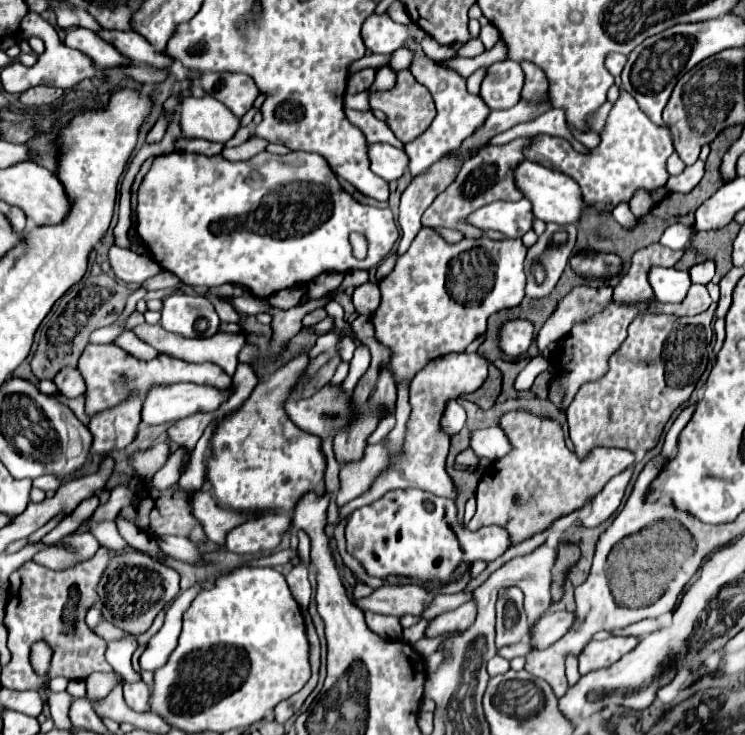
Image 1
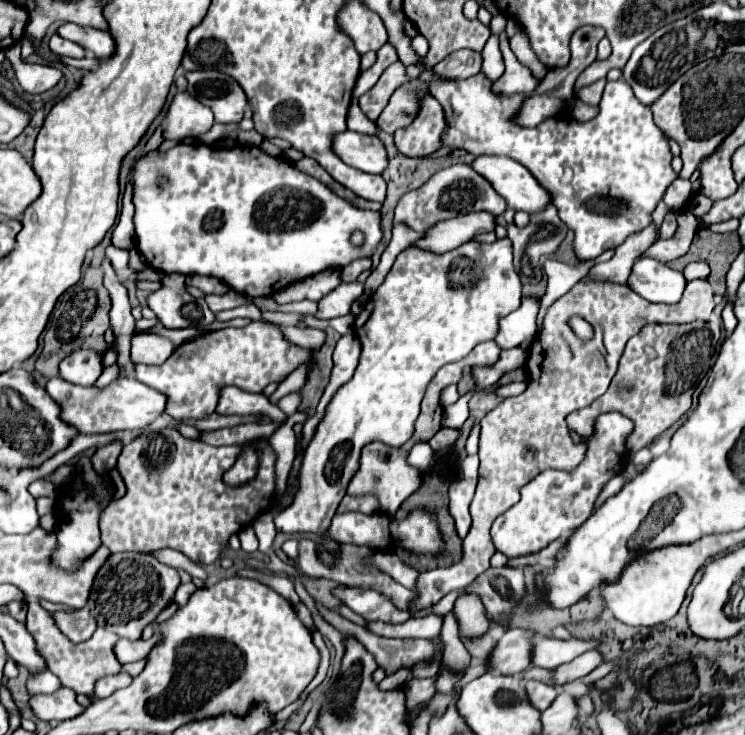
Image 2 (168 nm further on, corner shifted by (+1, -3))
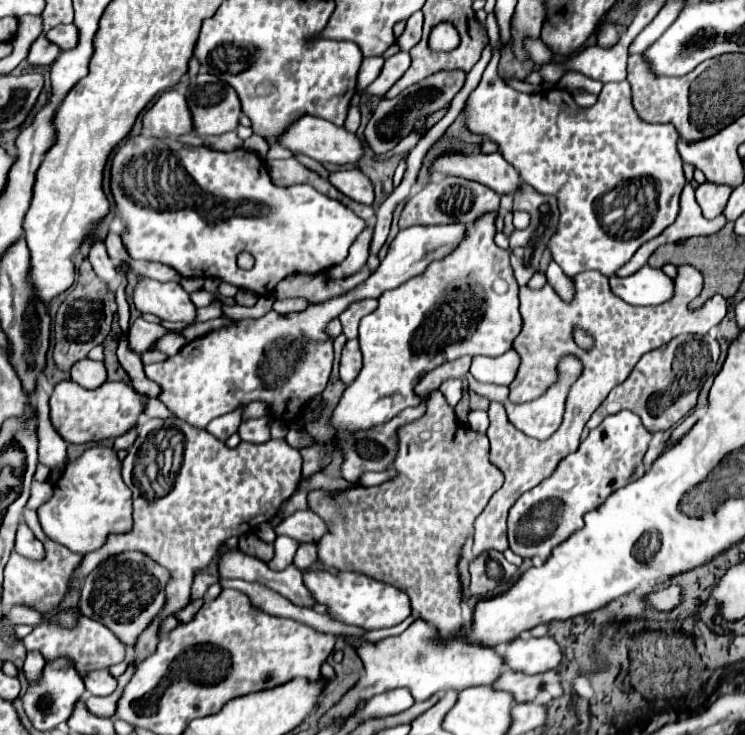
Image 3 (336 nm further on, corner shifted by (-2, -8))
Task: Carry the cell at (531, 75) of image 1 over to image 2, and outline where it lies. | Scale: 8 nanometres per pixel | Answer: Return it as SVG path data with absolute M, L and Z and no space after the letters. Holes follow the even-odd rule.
M519 28L519 30L511 36L511 50L515 52L517 60L519 60L523 66L531 68L531 72L533 72L537 78L543 78L543 76L547 74L549 68L535 56L535 52L533 52L533 48L531 48L531 42L529 42L529 36L527 36L527 32L523 32L523 28Z

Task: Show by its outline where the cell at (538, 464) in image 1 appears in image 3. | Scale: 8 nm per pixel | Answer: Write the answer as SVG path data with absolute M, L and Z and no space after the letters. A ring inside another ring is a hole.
M692 265L678 267L676 281L676 297L656 307L632 307L622 301L618 295L610 291L608 277L598 271L584 271L574 277L576 281L576 297L572 303L564 303L550 285L544 285L538 291L528 287L520 287L520 313L524 319L524 327L520 335L514 339L514 349L520 353L522 363L518 367L516 379L510 383L510 401L512 403L528 403L546 393L550 385L558 381L558 363L566 355L576 355L582 361L582 373L578 381L570 387L570 395L565 403L562 425L558 431L546 441L538 441L526 437L518 431L506 415L502 403L490 403L488 417L488 439L490 439L490 463L496 465L504 475L504 485L492 495L486 509L474 521L474 545L472 555L478 557L486 551L508 549L506 541L506 517L510 507L518 501L522 493L538 485L542 479L554 473L558 463L578 449L581 434L590 419L590 415L600 407L600 403L608 397L612 387L622 383L638 359L664 345L682 333L698 333L706 335L714 325L718 325L726 315L726 299L710 297L698 311L690 311L688 303L696 299L702 291L702 275ZM582 325L594 337L594 347L590 351L580 349L572 339L572 327Z

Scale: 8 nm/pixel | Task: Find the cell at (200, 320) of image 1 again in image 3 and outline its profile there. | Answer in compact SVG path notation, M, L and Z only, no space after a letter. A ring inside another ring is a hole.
M154 279L138 281L134 305L140 313L152 313L164 321L196 321L196 307L180 283L160 283Z

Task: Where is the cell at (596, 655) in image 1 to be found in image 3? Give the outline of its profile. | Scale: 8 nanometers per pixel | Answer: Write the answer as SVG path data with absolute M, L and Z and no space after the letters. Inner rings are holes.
M506 671L494 683L494 687L514 693L516 701L534 701L542 691L542 673L528 675L522 671Z

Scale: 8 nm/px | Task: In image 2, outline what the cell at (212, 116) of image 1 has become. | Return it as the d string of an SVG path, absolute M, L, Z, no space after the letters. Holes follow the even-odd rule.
M189 92L175 94L163 118L163 138L195 138L213 126L213 112Z

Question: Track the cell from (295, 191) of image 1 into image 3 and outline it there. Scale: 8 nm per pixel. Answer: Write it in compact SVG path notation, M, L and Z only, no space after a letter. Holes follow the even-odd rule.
M126 137L114 149L110 189L124 223L122 241L132 259L164 263L182 277L222 279L260 297L274 295L276 285L288 275L320 273L342 263L352 243L366 229L366 221L352 209L316 191L312 185L274 185L264 159L252 151L236 149L222 153L208 147L182 145L174 137ZM240 251L254 255L256 263L250 271L236 265Z

